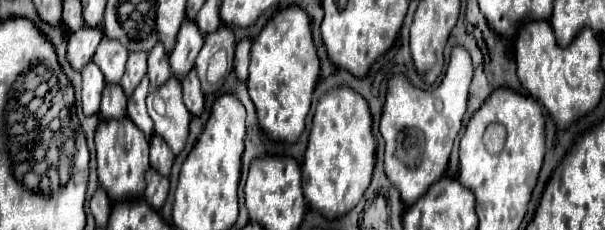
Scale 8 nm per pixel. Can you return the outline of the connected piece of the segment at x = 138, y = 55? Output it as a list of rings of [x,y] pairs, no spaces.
[[[132,52],[132,54],[128,56],[126,72],[124,72],[122,80],[120,80],[126,96],[132,96],[132,92],[136,90],[136,86],[138,86],[140,80],[142,80],[142,76],[146,74],[146,58],[148,58],[146,52]]]

